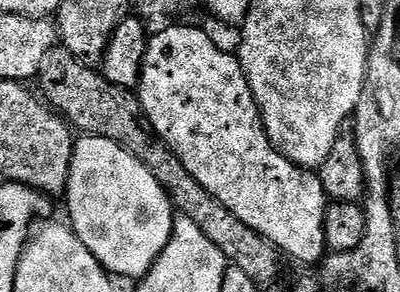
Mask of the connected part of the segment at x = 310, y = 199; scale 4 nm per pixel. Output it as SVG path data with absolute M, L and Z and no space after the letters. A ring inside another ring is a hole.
M171 26L168 30L161 31L156 38L154 35L148 41L137 93L145 116L151 121L155 131L165 140L165 144L169 144L171 151L179 157L181 164L185 164L185 168L189 168L189 172L193 176L193 180L197 180L197 184L201 184L214 198L221 200L221 204L225 204L225 208L229 212L233 212L233 216L237 216L237 220L249 224L249 228L253 228L253 232L264 234L278 250L282 250L287 255L288 259L294 260L299 264L304 264L303 262L322 263L329 250L327 233L325 232L325 220L327 219L329 199L325 188L321 184L319 175L314 169L304 168L295 162L291 162L269 140L267 129L263 127L263 118L259 115L259 109L253 100L253 92L249 88L249 80L241 68L238 57L234 53L226 54L205 31L198 30L195 26Z

